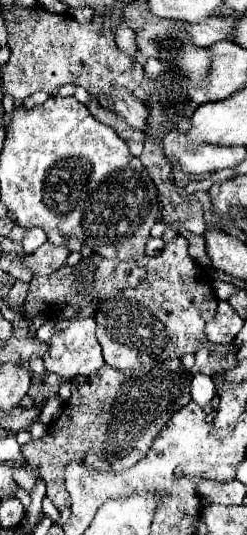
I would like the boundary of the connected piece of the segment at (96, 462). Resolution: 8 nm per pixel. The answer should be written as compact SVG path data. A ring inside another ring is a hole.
M165 360L149 370L137 368L119 372L107 364L85 376L71 380L71 398L57 422L47 428L41 440L31 440L21 446L23 468L35 468L39 478L47 486L51 502L65 510L71 506L69 492L65 490L65 466L71 460L81 460L101 472L121 472L131 468L151 448L155 436L165 428L169 418L191 400L191 372L187 372L181 360Z

